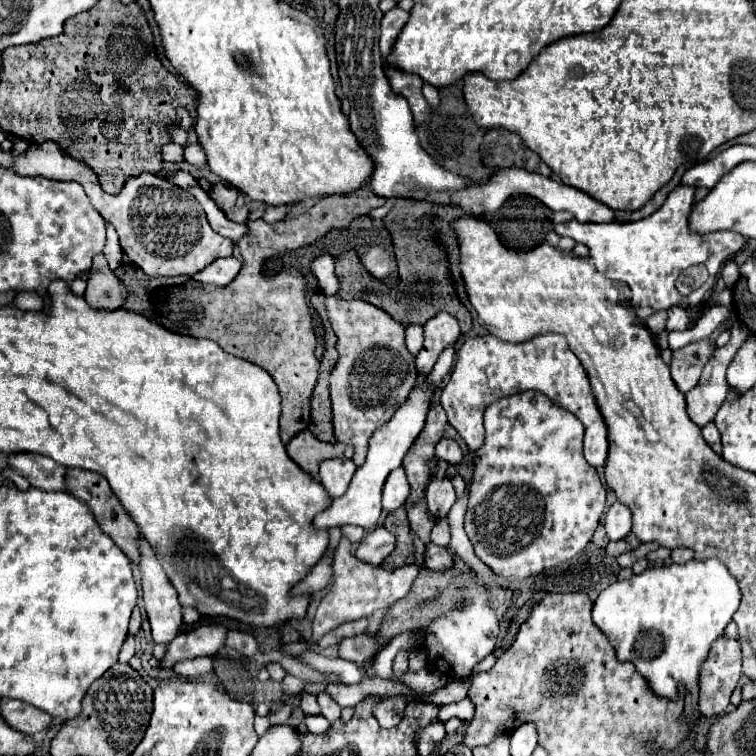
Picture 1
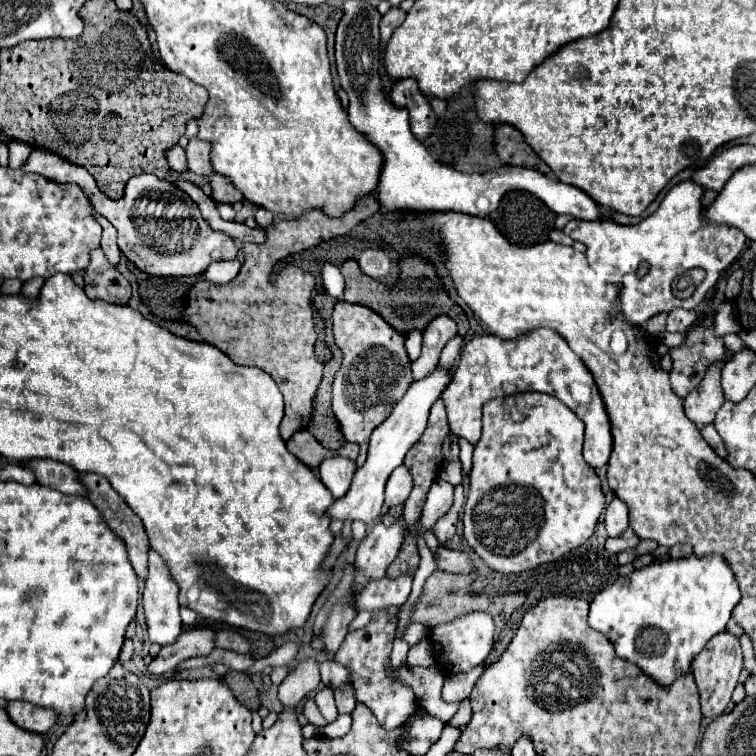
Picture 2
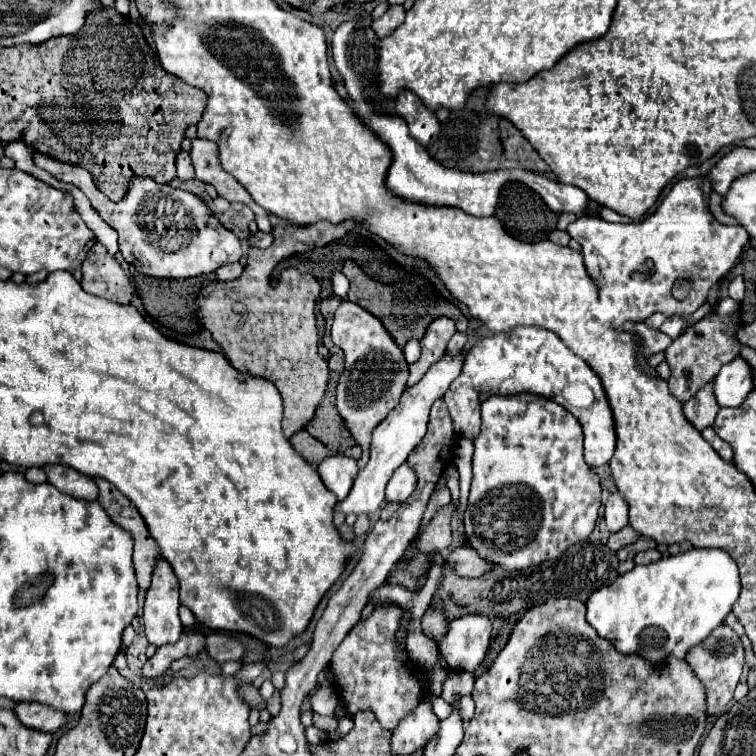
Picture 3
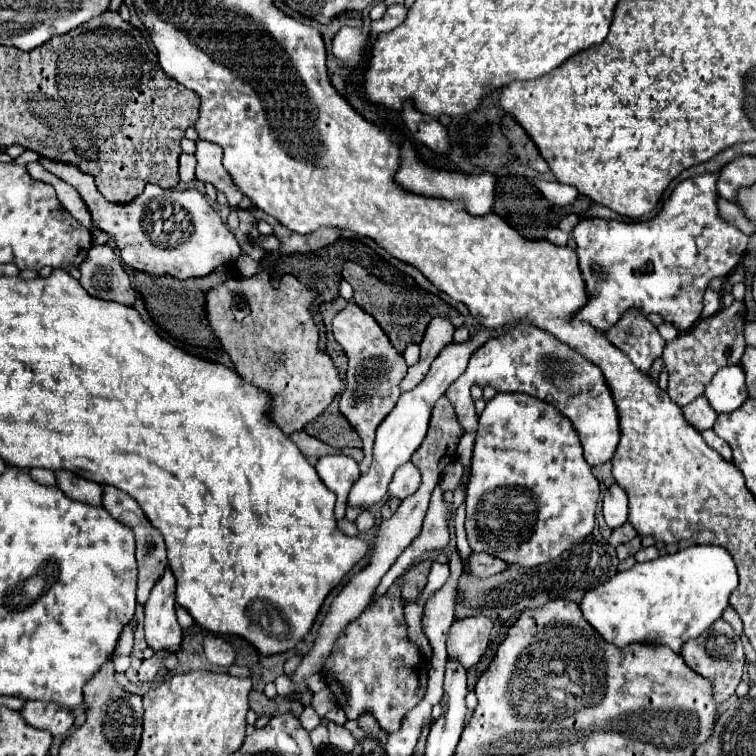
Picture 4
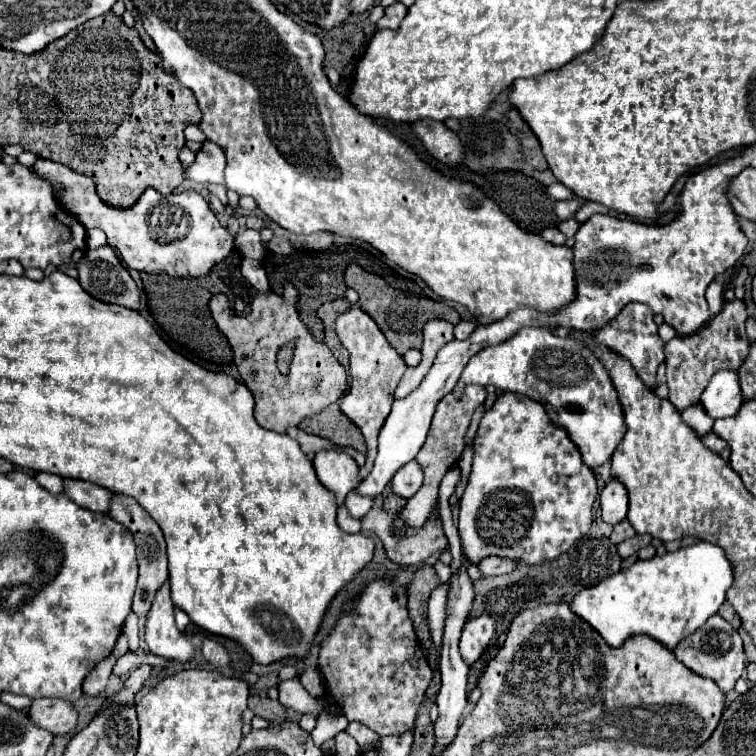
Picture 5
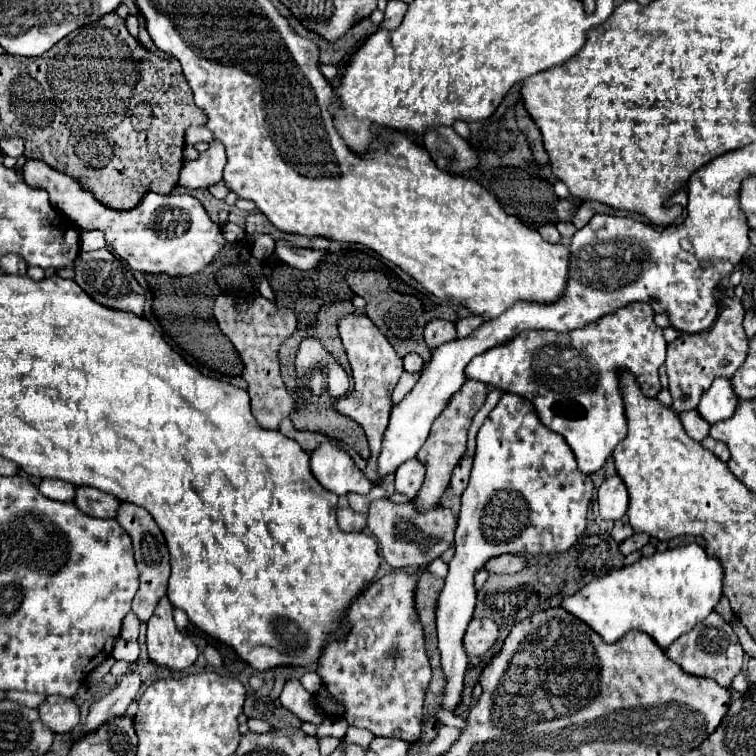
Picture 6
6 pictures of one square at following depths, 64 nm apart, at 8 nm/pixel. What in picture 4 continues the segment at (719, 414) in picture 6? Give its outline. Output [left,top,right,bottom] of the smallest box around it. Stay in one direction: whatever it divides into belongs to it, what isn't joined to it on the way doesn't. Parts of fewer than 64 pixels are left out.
[704,364,748,414]

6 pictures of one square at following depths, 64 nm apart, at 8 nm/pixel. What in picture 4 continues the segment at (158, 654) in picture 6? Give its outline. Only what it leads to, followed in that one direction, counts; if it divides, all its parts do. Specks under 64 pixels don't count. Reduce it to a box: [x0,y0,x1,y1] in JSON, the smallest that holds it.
[144,566,183,650]

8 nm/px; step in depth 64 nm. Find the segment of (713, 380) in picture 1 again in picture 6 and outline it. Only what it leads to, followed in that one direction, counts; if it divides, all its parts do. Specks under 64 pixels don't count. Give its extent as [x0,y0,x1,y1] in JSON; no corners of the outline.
[680,410,710,442]

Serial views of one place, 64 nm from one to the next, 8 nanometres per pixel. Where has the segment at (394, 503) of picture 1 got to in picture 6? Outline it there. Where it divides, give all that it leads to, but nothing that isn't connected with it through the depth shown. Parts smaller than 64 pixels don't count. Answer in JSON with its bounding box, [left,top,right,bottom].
[396,458,424,500]

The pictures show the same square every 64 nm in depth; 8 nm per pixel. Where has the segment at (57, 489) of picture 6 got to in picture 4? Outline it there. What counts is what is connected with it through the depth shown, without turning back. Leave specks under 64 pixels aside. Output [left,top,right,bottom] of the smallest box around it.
[30,468,56,486]

